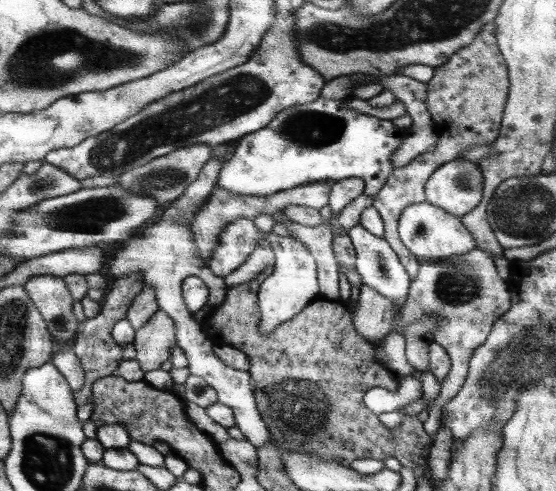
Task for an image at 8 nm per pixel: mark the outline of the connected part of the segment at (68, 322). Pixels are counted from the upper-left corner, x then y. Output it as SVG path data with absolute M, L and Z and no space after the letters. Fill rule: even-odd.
M36 275L22 287L29 299L42 307L41 315L46 315L45 323L50 323L50 331L54 331L53 344L57 349L72 345L79 333L80 322L72 313L74 299L70 297L62 276Z

